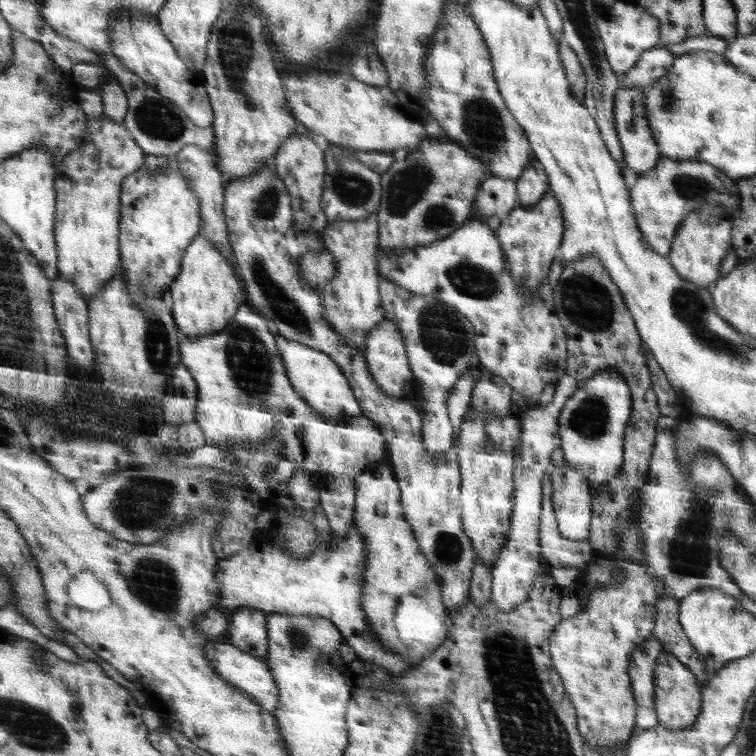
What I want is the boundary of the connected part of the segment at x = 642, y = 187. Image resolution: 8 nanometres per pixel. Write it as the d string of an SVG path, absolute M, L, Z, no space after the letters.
M664 156L650 171L632 177L629 192L634 212L638 212L637 224L642 224L642 232L646 232L650 248L658 248L662 257L668 257L672 239L690 211L703 205L723 205L726 211L732 212L740 199L737 180L730 178L719 167L692 158L674 160Z

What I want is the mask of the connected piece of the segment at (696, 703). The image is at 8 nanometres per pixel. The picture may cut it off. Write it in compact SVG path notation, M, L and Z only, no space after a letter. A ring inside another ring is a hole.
M663 650L658 655L656 676L656 710L660 725L670 730L691 728L701 712L702 684L694 672L672 653Z

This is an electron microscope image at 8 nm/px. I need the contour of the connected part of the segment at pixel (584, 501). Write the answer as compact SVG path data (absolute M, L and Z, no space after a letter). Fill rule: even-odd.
M566 465L554 468L551 478L552 510L558 533L568 540L586 540L590 534L593 498L588 477Z

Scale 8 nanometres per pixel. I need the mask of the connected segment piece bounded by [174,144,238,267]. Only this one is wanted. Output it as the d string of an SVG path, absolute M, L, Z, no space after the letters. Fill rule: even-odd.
M187 144L180 152L174 155L174 159L180 163L180 172L189 180L190 187L193 188L193 192L201 200L201 217L203 218L203 222L201 224L200 234L207 236L221 250L221 253L230 261L230 265L238 267L235 264L233 251L229 244L227 225L223 213L226 180L222 176L222 173L218 171L218 167L214 166L214 157L202 147Z

